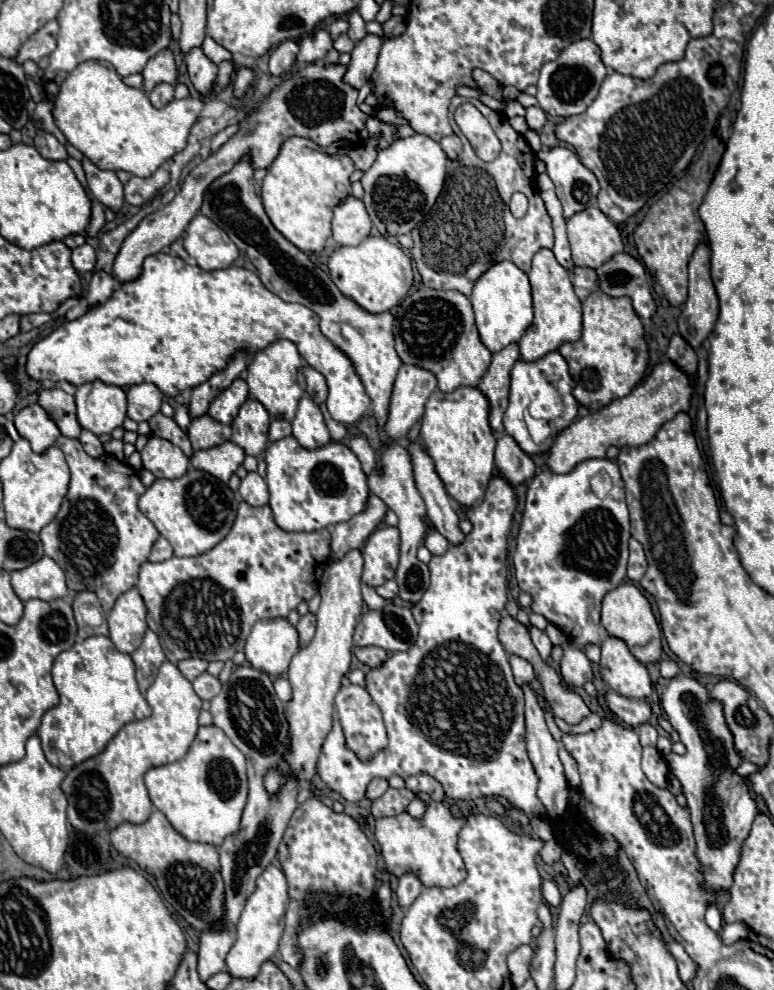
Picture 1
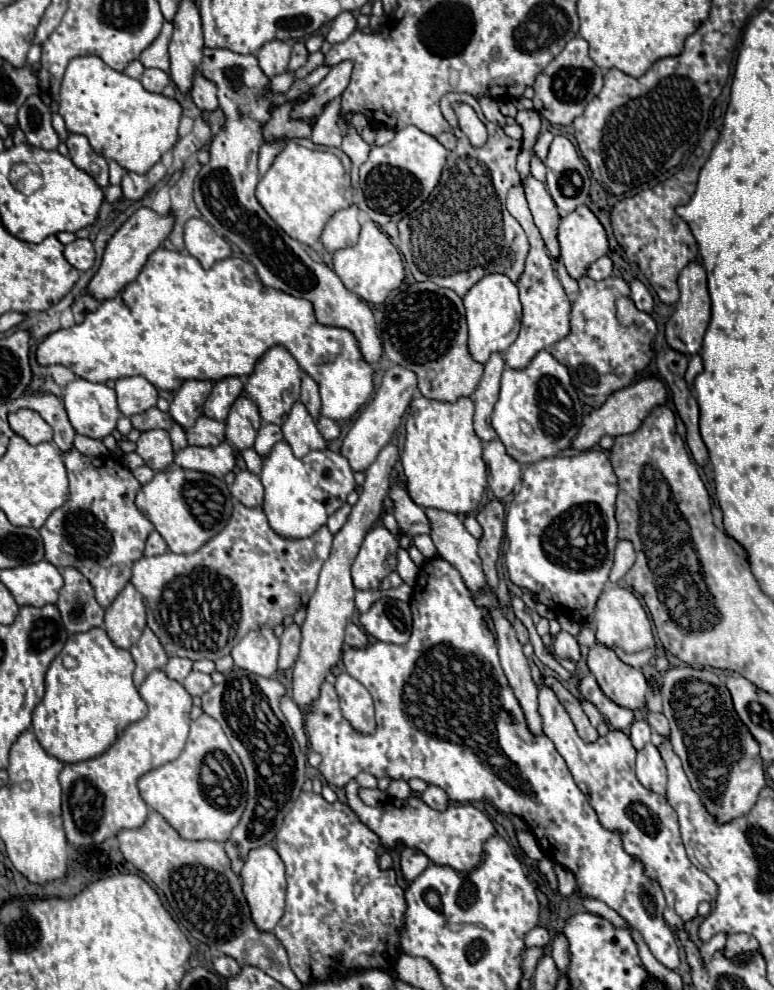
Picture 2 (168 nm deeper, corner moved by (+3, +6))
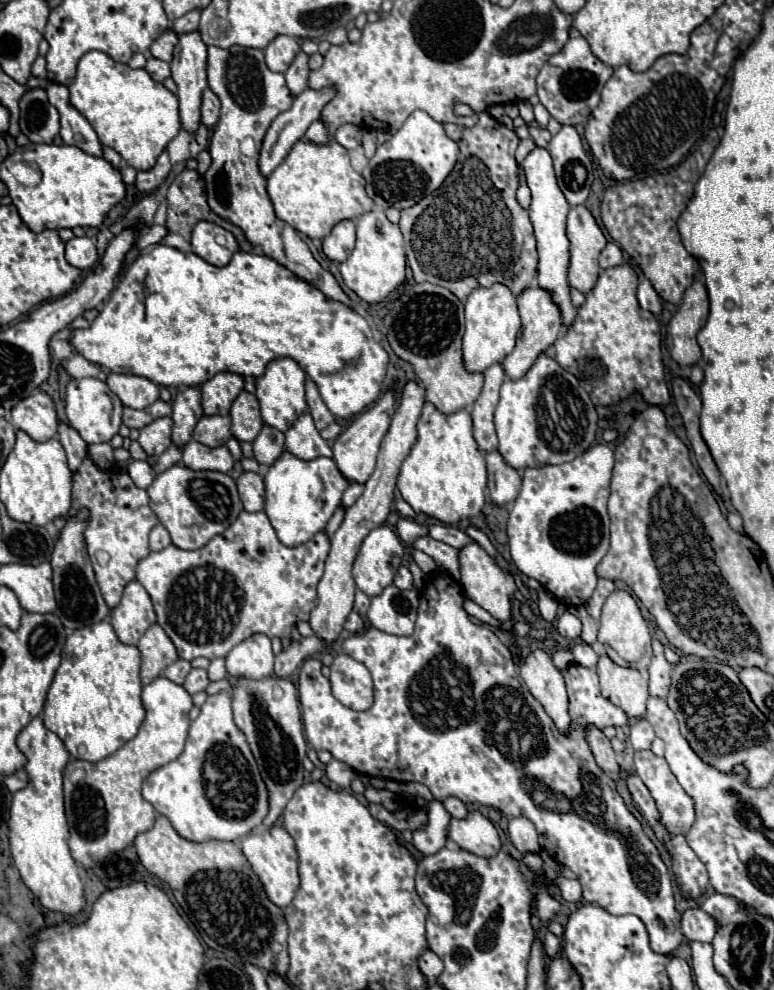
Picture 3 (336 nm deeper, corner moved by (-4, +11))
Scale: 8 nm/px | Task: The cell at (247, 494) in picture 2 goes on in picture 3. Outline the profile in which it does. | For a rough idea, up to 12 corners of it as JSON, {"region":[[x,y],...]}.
{"region":[[244,471],[236,479],[246,511],[264,509],[264,481]]}

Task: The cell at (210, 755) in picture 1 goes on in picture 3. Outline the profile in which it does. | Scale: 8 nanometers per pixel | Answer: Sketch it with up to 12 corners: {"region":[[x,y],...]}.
{"region":[[228,691],[144,799],[190,841],[238,841],[268,793]]}

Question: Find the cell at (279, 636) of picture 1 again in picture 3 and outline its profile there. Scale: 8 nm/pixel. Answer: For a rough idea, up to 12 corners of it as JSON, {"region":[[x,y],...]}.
{"region":[[256,633],[226,655],[230,675],[274,673],[272,641]]}

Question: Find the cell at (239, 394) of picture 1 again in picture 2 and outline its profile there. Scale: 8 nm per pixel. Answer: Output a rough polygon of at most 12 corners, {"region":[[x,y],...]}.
{"region":[[235,376],[215,382],[203,414],[223,422],[241,394]]}

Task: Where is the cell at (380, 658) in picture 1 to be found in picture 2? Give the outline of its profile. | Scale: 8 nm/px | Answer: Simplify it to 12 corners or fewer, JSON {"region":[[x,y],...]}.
{"region":[[347,624],[345,644],[367,646],[367,634],[359,626]]}

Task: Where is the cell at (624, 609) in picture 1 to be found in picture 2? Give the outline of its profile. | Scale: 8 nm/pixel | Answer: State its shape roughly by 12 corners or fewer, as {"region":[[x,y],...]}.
{"region":[[631,590],[597,600],[597,642],[625,664],[655,656],[651,620]]}

